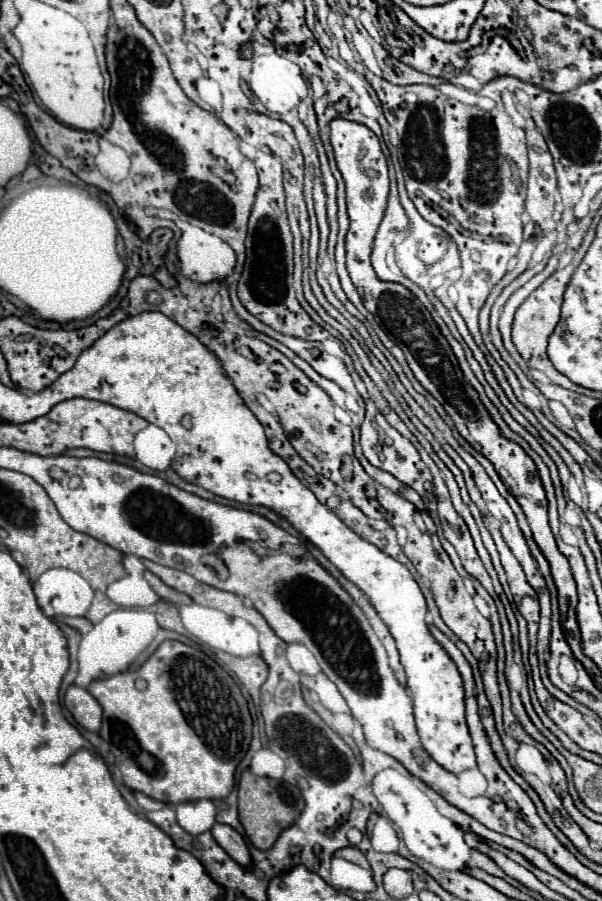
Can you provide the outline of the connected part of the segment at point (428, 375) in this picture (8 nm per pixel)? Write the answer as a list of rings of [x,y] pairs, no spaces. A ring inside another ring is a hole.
[[[337,117],[329,123],[329,127],[331,127],[329,143],[333,147],[337,167],[343,175],[343,181],[347,187],[347,213],[349,213],[349,231],[347,231],[347,243],[345,243],[347,271],[349,271],[355,287],[359,287],[359,293],[361,293],[361,299],[363,299],[367,311],[371,311],[371,315],[383,327],[387,337],[403,349],[405,359],[407,359],[415,379],[445,407],[449,417],[455,421],[455,427],[461,433],[461,437],[475,451],[485,455],[495,465],[501,481],[509,487],[509,491],[521,505],[521,509],[529,521],[529,527],[533,531],[533,539],[551,565],[551,575],[555,579],[557,593],[559,593],[559,611],[561,611],[561,625],[563,625],[565,639],[567,639],[573,655],[579,657],[581,633],[579,633],[579,625],[577,625],[577,617],[575,617],[577,589],[575,589],[575,581],[571,577],[569,561],[567,561],[567,557],[563,557],[563,553],[559,553],[559,549],[555,545],[555,537],[553,537],[549,521],[547,521],[547,499],[545,499],[545,491],[543,491],[541,479],[537,475],[535,463],[517,443],[501,437],[497,425],[491,421],[489,413],[485,411],[483,403],[479,401],[477,391],[465,381],[449,343],[445,341],[445,337],[441,335],[439,327],[431,319],[429,311],[421,305],[421,301],[417,297],[413,297],[413,293],[409,289],[405,289],[403,285],[385,283],[385,281],[377,279],[377,275],[371,267],[369,255],[371,255],[375,233],[379,229],[379,223],[381,223],[385,207],[387,207],[387,195],[389,195],[387,159],[381,151],[377,135],[363,123]],[[376,159],[379,159],[379,171],[375,177],[369,177],[366,171],[372,168],[376,169]]]

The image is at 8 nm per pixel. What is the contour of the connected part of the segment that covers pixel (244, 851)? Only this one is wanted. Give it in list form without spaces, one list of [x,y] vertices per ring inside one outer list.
[[[215,823],[211,827],[211,835],[213,839],[243,867],[251,867],[251,855],[249,855],[249,849],[243,841],[243,837],[229,825],[225,823]]]

